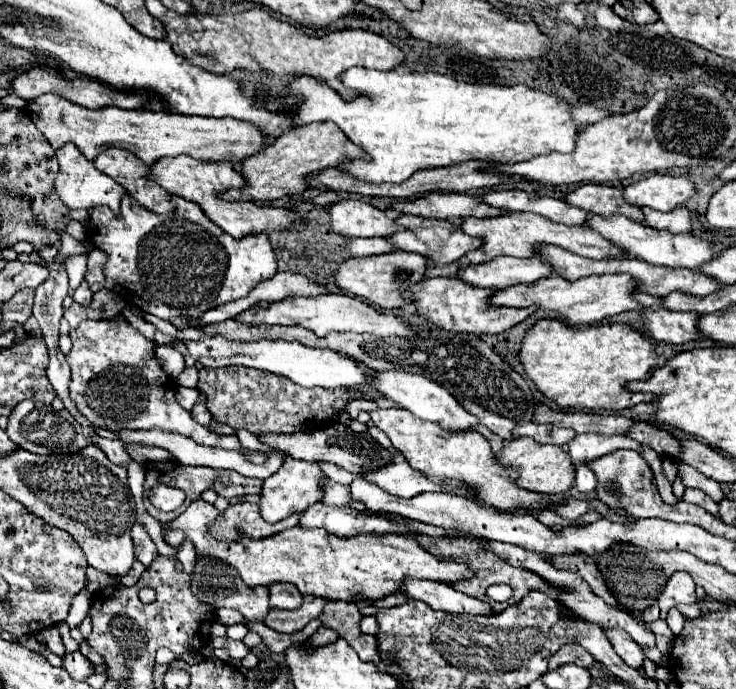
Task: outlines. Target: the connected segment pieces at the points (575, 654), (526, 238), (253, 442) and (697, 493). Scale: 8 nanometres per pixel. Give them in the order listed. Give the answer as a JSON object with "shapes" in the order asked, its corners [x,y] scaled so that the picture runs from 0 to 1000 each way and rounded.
{"shapes":[[[[774,930],[769,936],[764,936],[747,956],[745,956],[745,971],[753,971],[758,965],[766,965],[766,962],[780,962],[785,968],[793,968],[793,971],[804,971],[810,968],[810,956],[785,933]]],[[[682,309],[677,315],[660,315],[660,318],[647,318],[647,315],[633,315],[622,332],[628,332],[630,338],[655,347],[655,356],[639,367],[633,367],[633,376],[639,382],[660,382],[677,370],[696,370],[696,373],[707,373],[717,364],[717,373],[726,370],[726,356],[728,353],[747,353],[755,358],[764,358],[769,364],[777,364],[783,370],[791,373],[802,373],[802,376],[823,376],[823,373],[848,373],[840,361],[829,358],[829,353],[823,353],[823,347],[818,347],[815,341],[807,341],[807,335],[796,335],[796,329],[772,329],[772,327],[761,327],[761,324],[747,324],[742,318],[736,318],[736,312],[726,312],[726,309]]],[[[327,623],[322,624],[319,630],[322,631],[326,643],[329,643],[329,646],[336,652],[356,655],[356,656],[367,656],[372,653],[368,649],[364,649],[364,646],[359,646],[357,643],[355,643],[351,639],[351,634],[340,628],[338,626]]],[[[932,710],[929,721],[927,721],[932,730],[940,730],[940,733],[948,733],[954,739],[959,739],[965,747],[970,750],[978,750],[978,742],[976,742],[976,730],[970,730],[957,713],[951,710]]]]}

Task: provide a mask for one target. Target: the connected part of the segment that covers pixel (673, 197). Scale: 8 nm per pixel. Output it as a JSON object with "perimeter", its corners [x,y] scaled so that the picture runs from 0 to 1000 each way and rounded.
{"perimeter":[[[883,251],[880,257],[848,271],[845,286],[864,300],[886,300],[894,306],[910,306],[927,298],[943,283],[943,266],[929,257],[913,257],[902,251]]]}

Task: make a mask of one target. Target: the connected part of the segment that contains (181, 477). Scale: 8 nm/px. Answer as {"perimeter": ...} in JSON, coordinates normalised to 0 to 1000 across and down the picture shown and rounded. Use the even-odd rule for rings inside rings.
{"perimeter":[[[228,669],[228,672],[209,672],[209,675],[201,675],[198,678],[198,698],[196,698],[196,736],[198,742],[212,750],[215,756],[231,756],[236,750],[242,750],[247,742],[253,742],[253,736],[272,724],[272,718],[283,710],[291,710],[299,721],[307,721],[307,724],[315,724],[315,721],[323,721],[323,718],[337,718],[337,716],[351,716],[356,707],[356,698],[353,695],[340,695],[340,692],[329,692],[326,687],[321,684],[304,684],[304,681],[285,681],[285,678],[255,678],[255,675],[245,675],[239,669]],[[212,704],[228,704],[228,707],[239,707],[239,710],[247,710],[253,716],[253,727],[247,730],[245,739],[234,742],[234,745],[223,745],[223,742],[215,742],[212,736],[207,736],[204,724],[201,724],[201,716],[204,710],[209,710]]]}

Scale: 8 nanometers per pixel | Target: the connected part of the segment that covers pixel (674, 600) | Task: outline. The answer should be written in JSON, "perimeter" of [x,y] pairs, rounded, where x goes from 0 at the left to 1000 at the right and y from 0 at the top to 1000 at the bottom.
{"perimeter":[[[916,832],[910,837],[910,846],[905,846],[905,858],[899,858],[899,864],[894,866],[894,878],[897,878],[897,896],[902,898],[905,887],[910,881],[927,878],[927,875],[946,875],[946,864],[943,864],[943,843],[935,832]]]}

